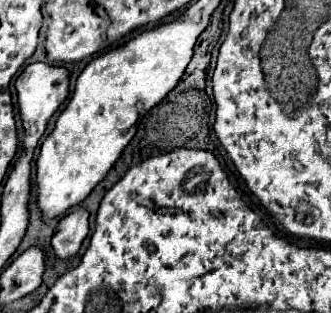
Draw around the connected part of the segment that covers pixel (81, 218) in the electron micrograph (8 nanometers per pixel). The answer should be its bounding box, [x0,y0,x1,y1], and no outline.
[51,208,89,258]

